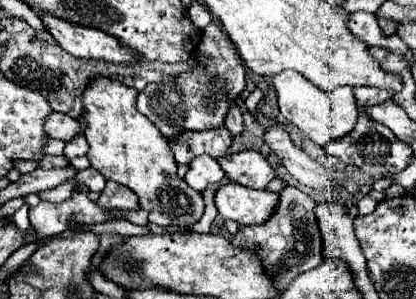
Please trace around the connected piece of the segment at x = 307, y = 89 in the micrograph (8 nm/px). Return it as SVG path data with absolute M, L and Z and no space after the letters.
M282 70L280 74L274 76L272 84L278 94L278 106L282 116L296 128L300 128L312 142L326 146L330 140L340 138L354 128L358 108L352 88L338 88L334 92L324 92L306 78L302 78L302 74L296 74L296 70Z

